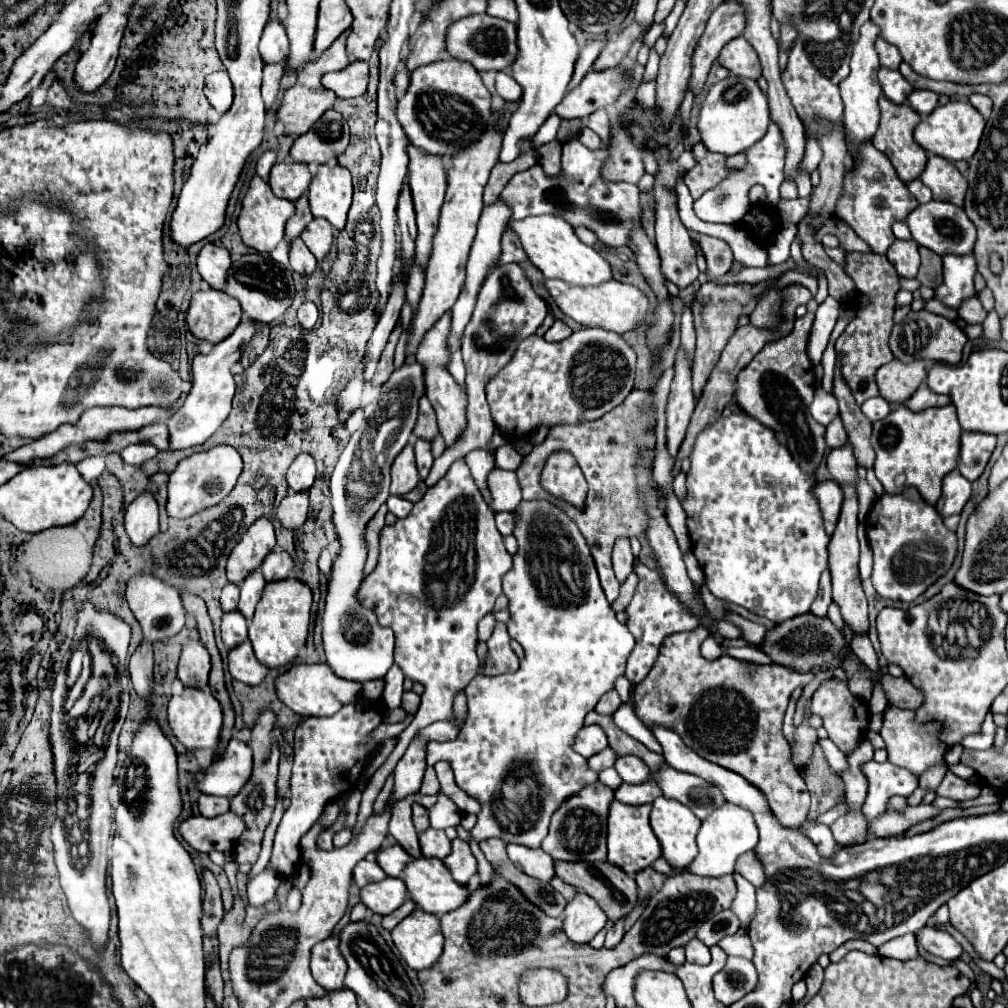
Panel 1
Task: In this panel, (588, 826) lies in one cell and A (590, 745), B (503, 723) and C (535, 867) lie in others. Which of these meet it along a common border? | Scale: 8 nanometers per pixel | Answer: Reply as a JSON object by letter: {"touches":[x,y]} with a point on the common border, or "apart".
{"A":"apart","B":{"touches":[559,806]},"C":{"touches":[547,853]}}

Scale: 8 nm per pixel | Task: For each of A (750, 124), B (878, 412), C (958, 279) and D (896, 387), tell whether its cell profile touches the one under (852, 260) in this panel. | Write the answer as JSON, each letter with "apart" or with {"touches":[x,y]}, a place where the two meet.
{"A":"apart","B":{"touches":[869,398]},"C":"apart","D":{"touches":[875,374]}}

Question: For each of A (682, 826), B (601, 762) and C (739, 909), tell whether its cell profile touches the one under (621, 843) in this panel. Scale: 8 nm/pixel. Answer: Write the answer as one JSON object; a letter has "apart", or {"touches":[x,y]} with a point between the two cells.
{"A":{"touches":[653,830]},"B":"apart","C":"apart"}

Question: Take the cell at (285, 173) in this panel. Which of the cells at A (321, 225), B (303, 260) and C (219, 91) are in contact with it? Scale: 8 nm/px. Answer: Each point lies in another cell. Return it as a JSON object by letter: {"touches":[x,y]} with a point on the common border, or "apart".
{"A":"apart","B":"apart","C":"apart"}

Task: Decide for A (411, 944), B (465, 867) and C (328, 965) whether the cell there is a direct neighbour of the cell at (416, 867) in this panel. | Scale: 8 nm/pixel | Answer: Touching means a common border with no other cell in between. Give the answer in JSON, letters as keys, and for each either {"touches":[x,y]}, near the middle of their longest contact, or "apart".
{"A":{"touches":[427,911]},"B":{"touches":[452,873]},"C":"apart"}

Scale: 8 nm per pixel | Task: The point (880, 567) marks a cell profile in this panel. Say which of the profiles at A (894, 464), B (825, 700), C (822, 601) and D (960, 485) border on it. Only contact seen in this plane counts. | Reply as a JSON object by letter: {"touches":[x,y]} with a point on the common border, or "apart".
{"A":{"touches":[915,489]},"B":"apart","C":"apart","D":{"touches":[937,512]}}

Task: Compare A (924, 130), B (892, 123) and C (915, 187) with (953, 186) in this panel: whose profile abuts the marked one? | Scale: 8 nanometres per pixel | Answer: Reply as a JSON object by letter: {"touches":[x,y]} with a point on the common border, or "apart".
{"A":{"touches":[942,157]},"B":{"touches":[925,166]},"C":{"touches":[927,187]}}

